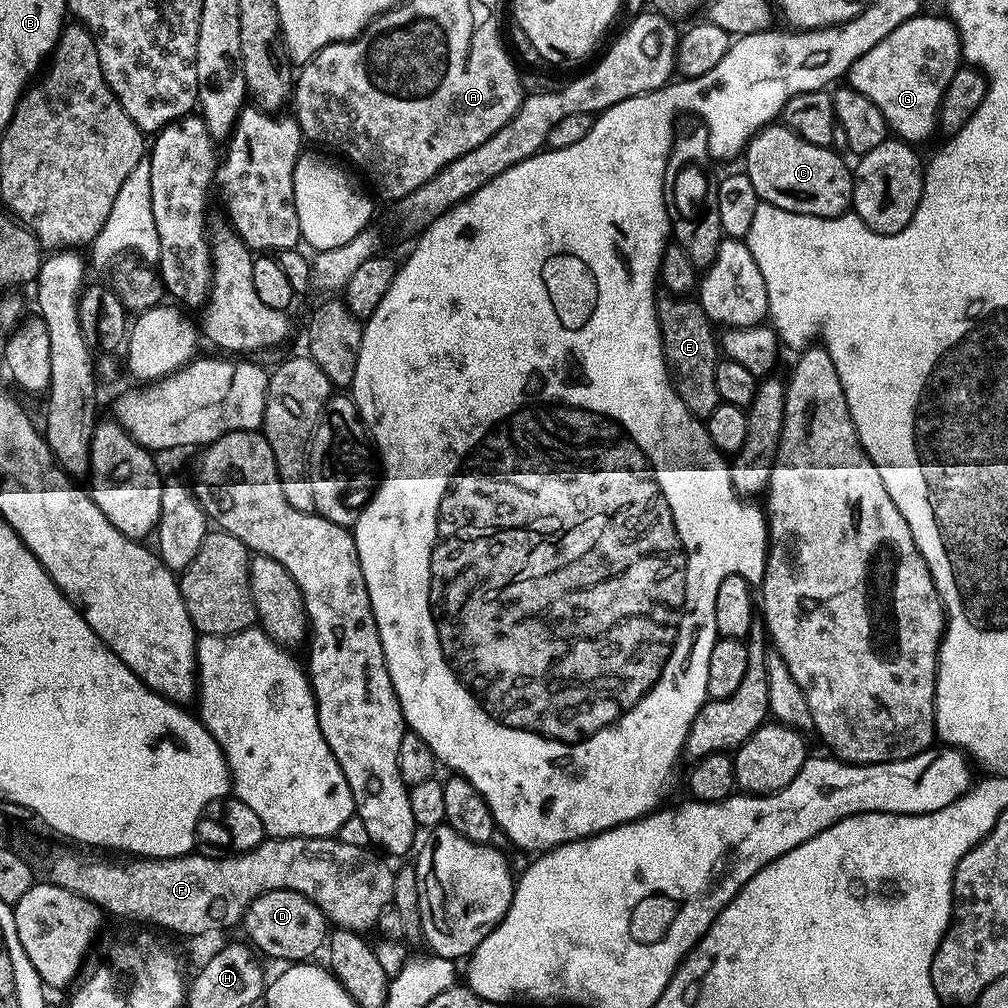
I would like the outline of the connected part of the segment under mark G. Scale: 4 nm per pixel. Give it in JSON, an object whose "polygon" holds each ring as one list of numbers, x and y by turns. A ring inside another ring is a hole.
{"polygon":[[921,14,910,18,910,22,902,22,902,26,898,26,898,30,882,38,882,42,874,46,874,50,866,50,866,54,862,54,862,58,858,58,858,62,854,62,854,66,848,71,846,84,847,87,866,94,866,98,870,98,870,102,874,102,878,110,882,110,889,129,899,139,913,146,920,146,923,140,931,138,932,131,937,131,944,95,955,72,961,67,960,35,956,25,944,14]]}

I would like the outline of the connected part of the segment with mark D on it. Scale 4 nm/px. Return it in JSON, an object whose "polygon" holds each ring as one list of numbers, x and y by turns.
{"polygon":[[274,890,254,898,244,912,243,928,253,949,283,962,311,961,315,957,312,955,325,947,330,935,330,922,322,910,310,898,290,890]]}

